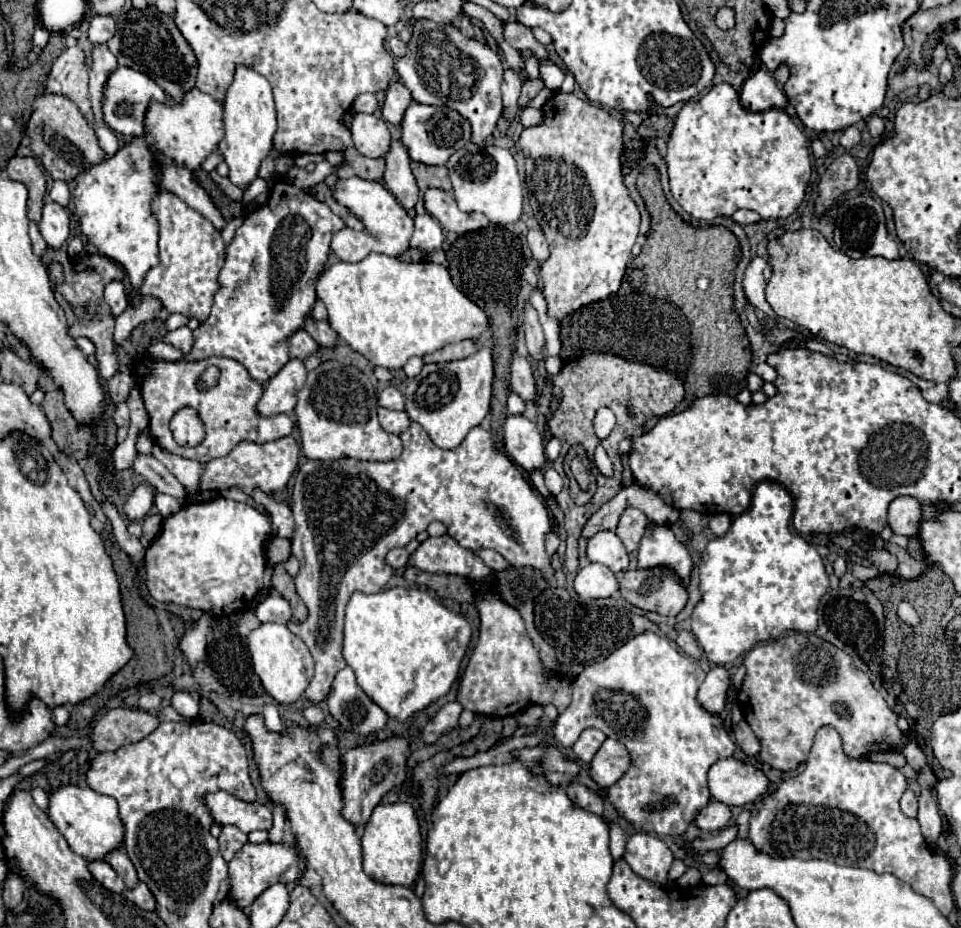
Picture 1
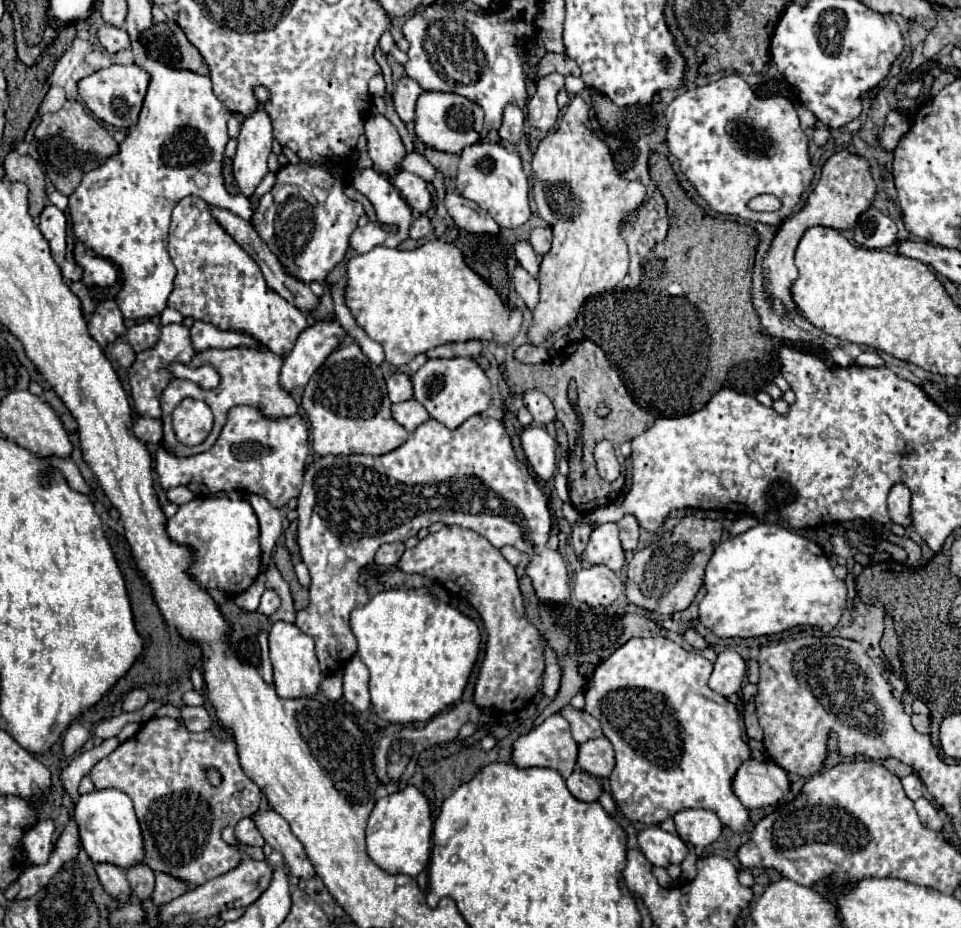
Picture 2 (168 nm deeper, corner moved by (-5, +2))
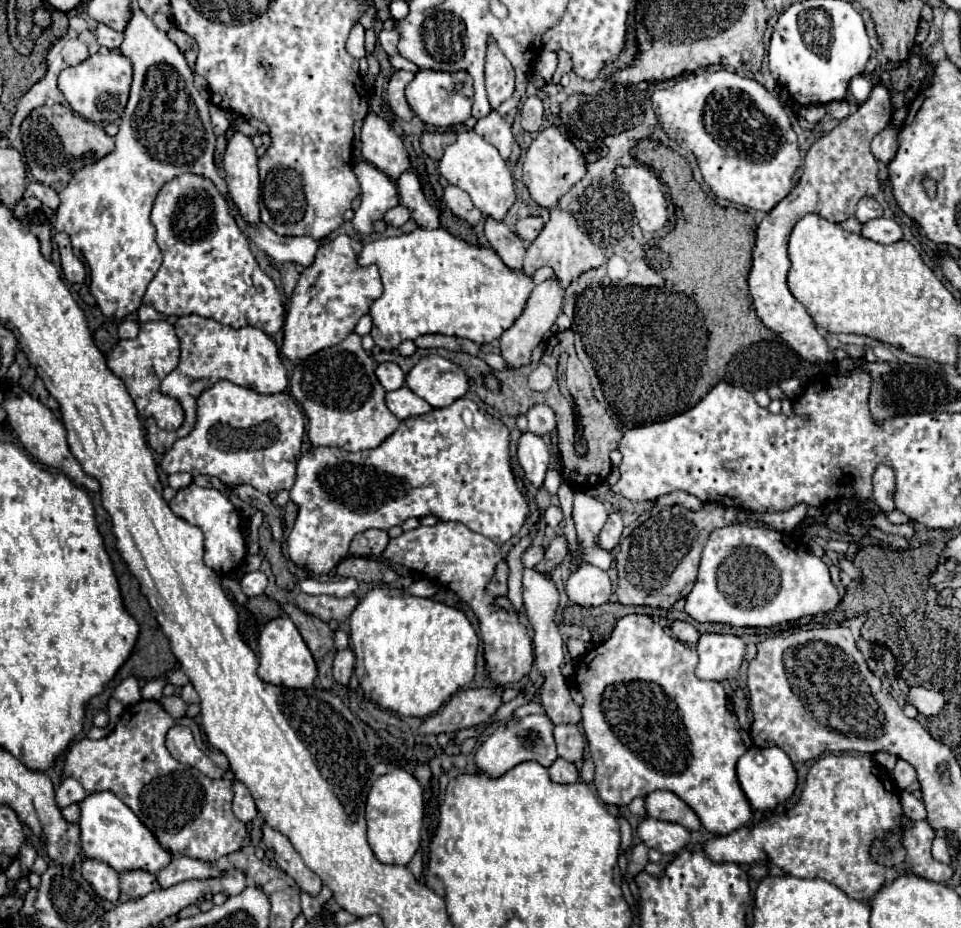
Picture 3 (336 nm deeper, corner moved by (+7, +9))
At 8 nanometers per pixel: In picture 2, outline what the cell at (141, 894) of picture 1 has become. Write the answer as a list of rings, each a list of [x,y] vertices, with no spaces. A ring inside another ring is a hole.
[[[157,874],[155,876],[155,890],[153,890],[153,904],[155,906],[165,906],[167,902],[179,898],[187,890],[189,888],[181,880],[171,878],[167,874]]]

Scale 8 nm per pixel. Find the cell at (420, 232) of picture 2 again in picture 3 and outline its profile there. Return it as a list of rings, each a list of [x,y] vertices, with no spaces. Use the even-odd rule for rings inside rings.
[[[397,205],[397,207],[391,207],[391,211],[385,213],[383,221],[391,227],[401,227],[405,221],[409,221],[409,211],[403,207],[403,205]]]

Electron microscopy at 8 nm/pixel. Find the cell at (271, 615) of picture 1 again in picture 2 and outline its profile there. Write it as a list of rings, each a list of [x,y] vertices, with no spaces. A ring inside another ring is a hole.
[[[265,590],[263,596],[261,596],[259,612],[265,614],[265,616],[271,616],[279,606],[281,606],[281,598],[277,596],[277,592],[273,592],[273,590]]]

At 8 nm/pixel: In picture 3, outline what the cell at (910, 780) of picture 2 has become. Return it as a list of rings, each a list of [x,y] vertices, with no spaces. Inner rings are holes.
[[[899,759],[897,765],[895,765],[895,769],[891,771],[891,777],[893,777],[897,789],[905,789],[907,785],[911,785],[915,781],[915,769],[911,767],[911,763]]]

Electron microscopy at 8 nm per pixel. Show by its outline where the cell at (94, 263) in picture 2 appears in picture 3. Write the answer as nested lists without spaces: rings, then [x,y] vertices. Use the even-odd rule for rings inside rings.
[[[57,233],[55,235],[55,241],[59,245],[59,253],[61,253],[61,269],[63,269],[63,275],[69,283],[83,283],[85,281],[85,265],[81,259],[77,259],[73,255],[73,247],[71,247],[71,241],[69,241],[69,235],[67,233]]]

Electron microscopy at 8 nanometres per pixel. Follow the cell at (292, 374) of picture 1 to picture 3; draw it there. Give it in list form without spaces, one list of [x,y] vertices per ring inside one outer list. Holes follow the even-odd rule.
[[[337,235],[333,241],[319,245],[311,267],[305,267],[299,275],[297,287],[291,295],[289,311],[285,317],[285,341],[283,355],[291,361],[305,359],[319,349],[341,343],[353,333],[357,321],[369,313],[369,307],[383,293],[379,271],[375,265],[359,265],[357,257],[363,243],[349,235]]]

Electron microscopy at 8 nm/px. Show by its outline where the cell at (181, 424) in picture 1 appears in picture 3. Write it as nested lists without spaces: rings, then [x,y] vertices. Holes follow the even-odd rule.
[[[167,321],[141,323],[139,335],[135,339],[121,339],[109,353],[105,353],[107,367],[125,383],[139,415],[145,419],[153,417],[157,425],[165,431],[175,431],[183,423],[181,405],[159,391],[159,383],[179,365],[179,355],[179,339],[173,325],[169,325]]]

